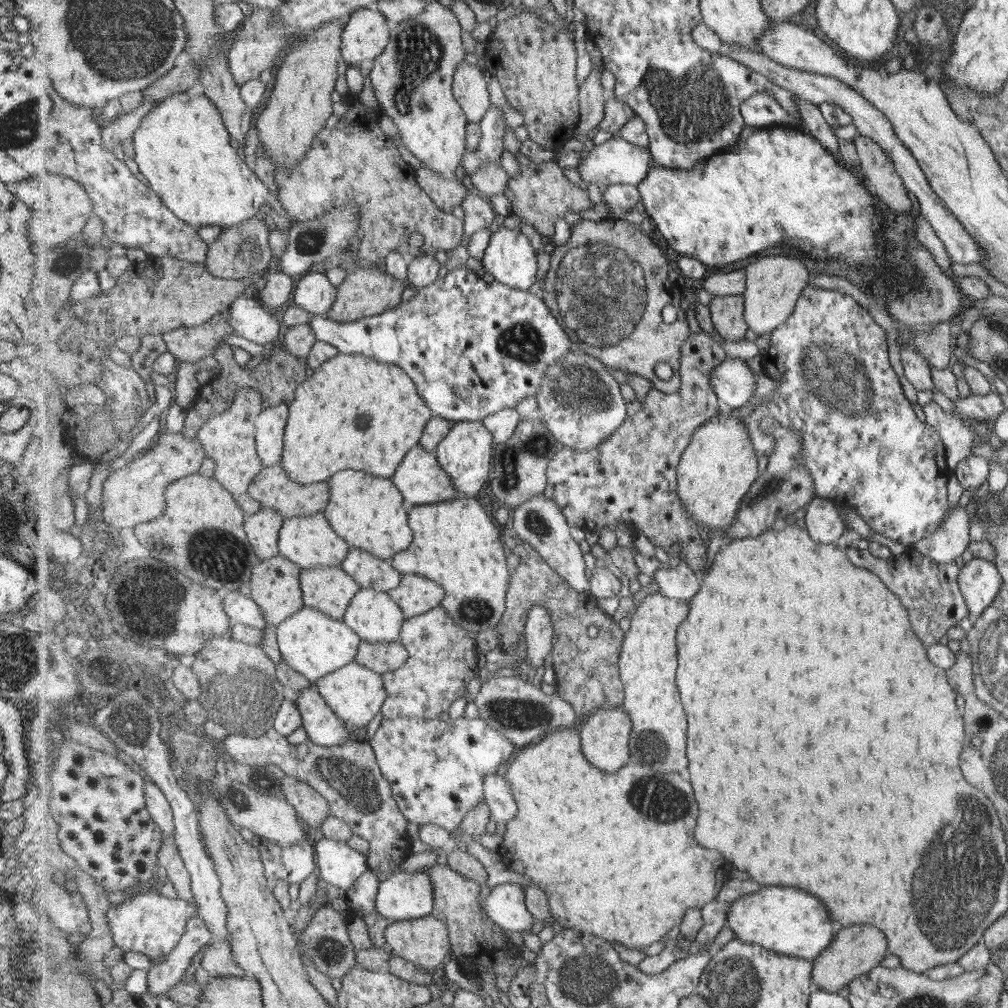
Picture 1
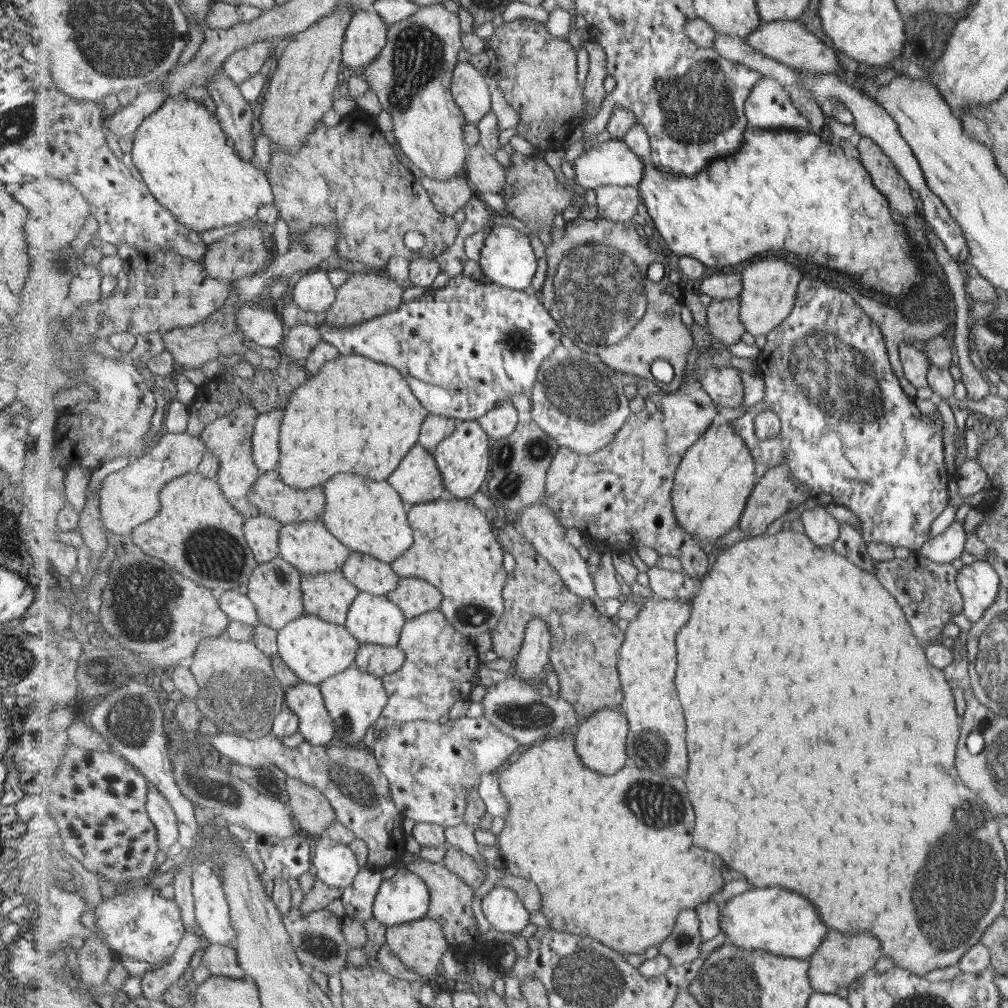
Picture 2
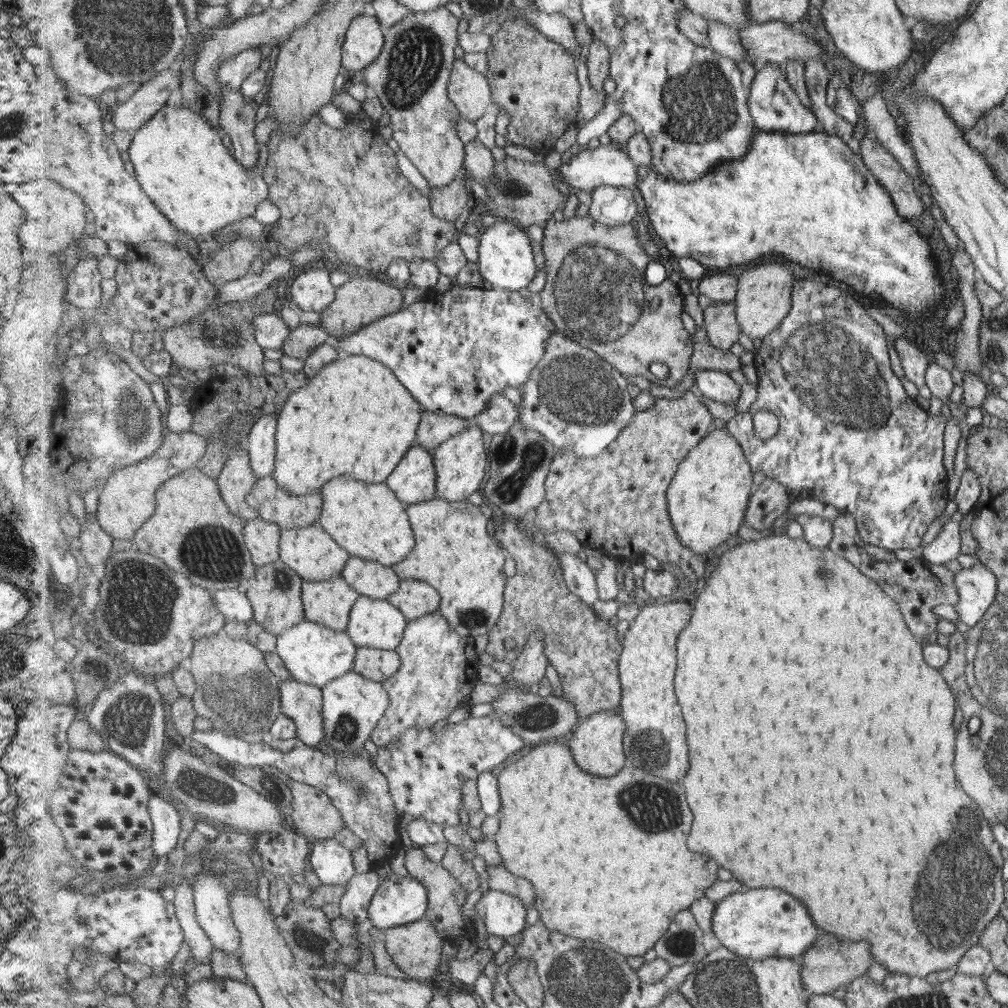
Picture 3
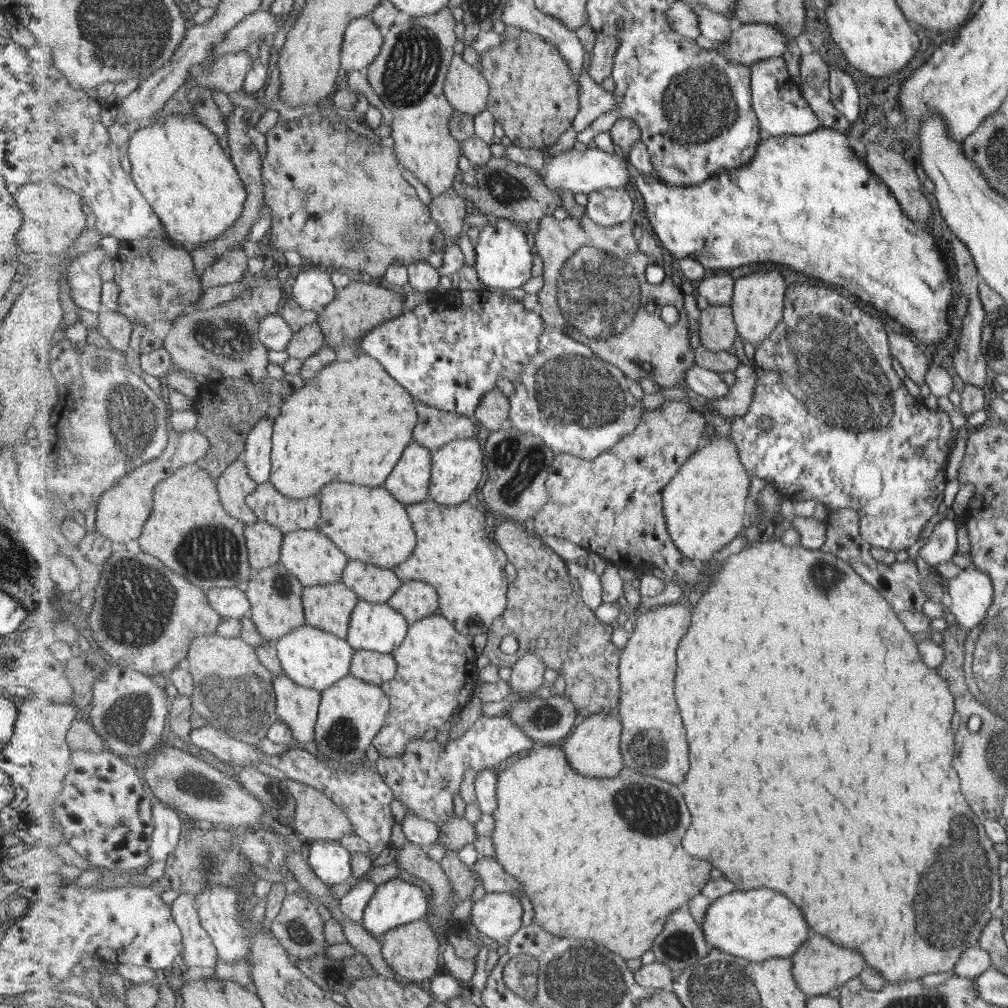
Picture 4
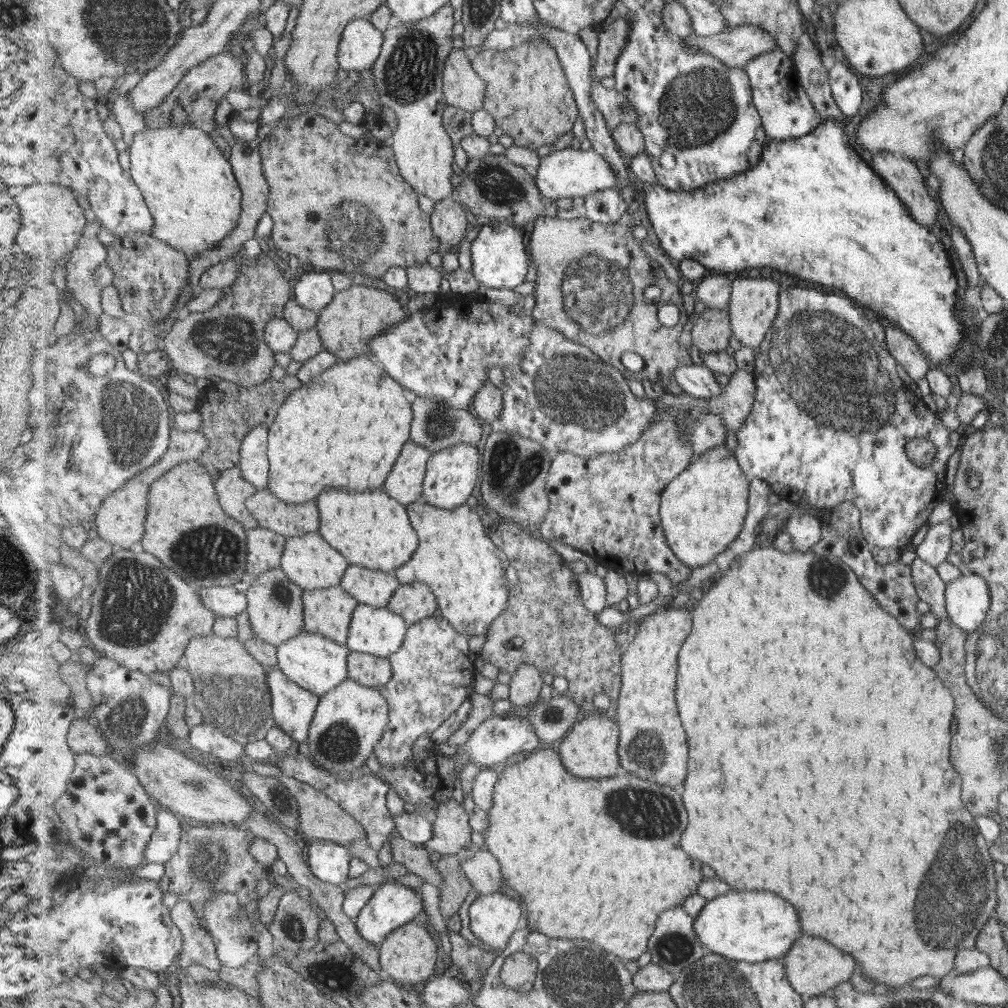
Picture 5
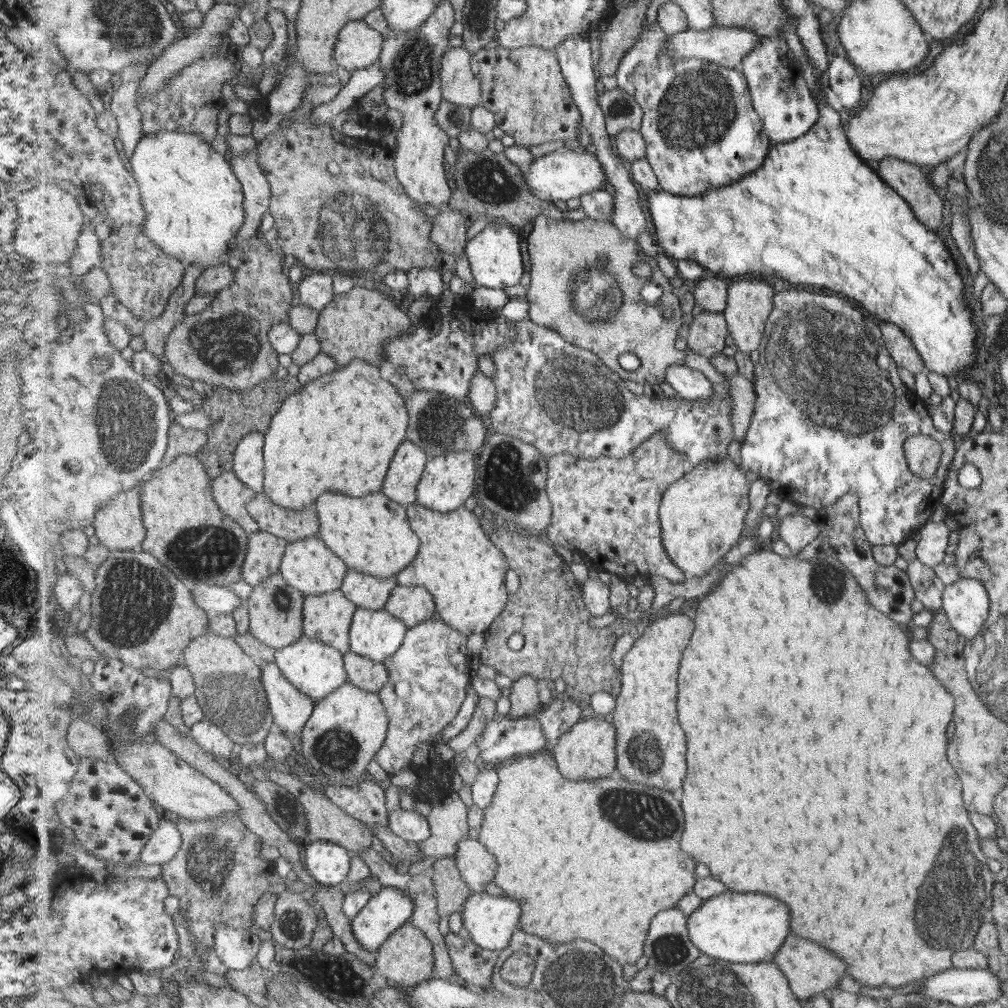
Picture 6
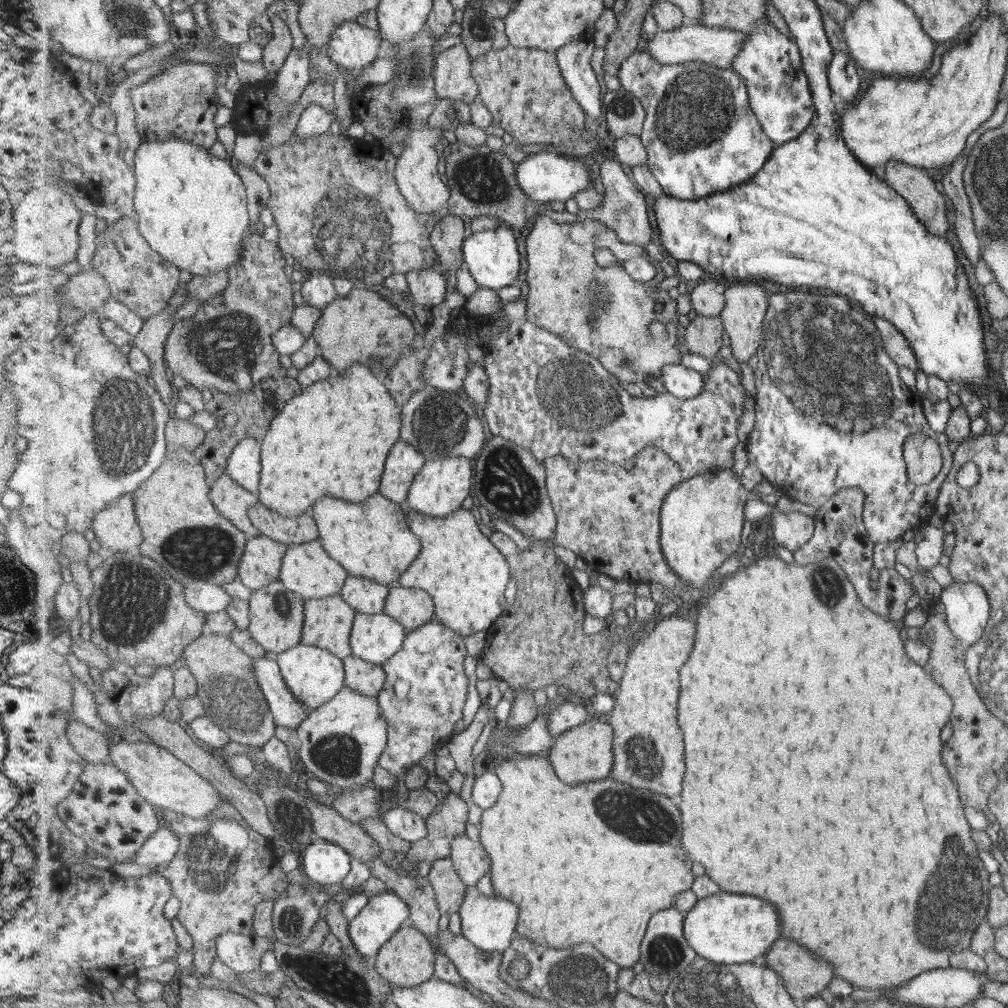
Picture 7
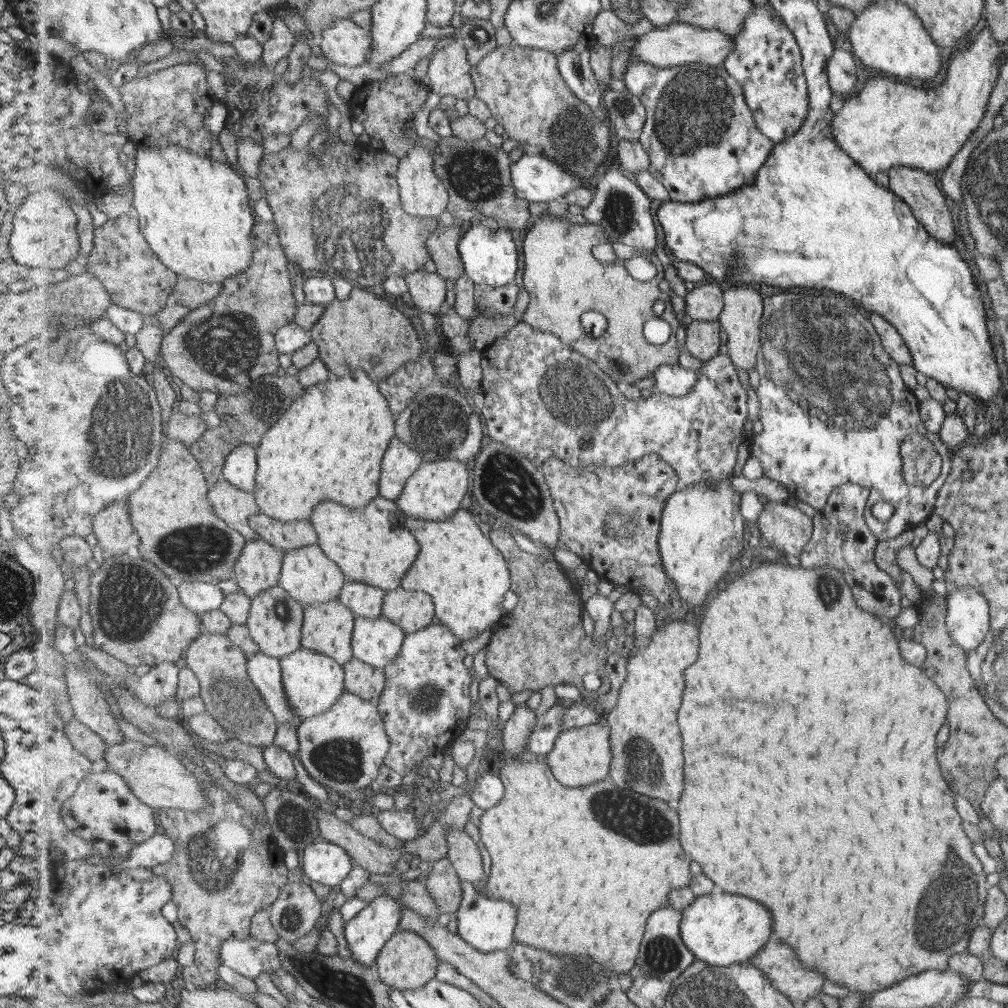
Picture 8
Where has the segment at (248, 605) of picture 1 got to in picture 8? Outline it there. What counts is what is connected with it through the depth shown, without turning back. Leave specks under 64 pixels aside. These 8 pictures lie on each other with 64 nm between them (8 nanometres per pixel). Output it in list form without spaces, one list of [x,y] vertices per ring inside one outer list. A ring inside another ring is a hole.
[[[184,580],[178,589],[185,606],[199,615],[217,610],[225,602],[223,590],[207,580]]]

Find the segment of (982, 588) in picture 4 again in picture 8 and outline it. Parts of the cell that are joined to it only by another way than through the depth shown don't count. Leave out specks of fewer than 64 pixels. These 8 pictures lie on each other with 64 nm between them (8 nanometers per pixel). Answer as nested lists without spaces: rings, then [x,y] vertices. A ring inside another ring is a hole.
[[[971,587],[948,588],[944,597],[946,629],[955,646],[968,654],[987,634],[990,625],[988,602],[983,594]]]

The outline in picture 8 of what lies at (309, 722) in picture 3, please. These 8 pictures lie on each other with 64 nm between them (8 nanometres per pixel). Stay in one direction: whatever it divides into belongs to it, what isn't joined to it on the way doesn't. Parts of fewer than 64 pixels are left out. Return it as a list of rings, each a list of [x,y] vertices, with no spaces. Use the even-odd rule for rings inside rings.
[[[260,652],[249,656],[247,668],[250,672],[249,678],[259,688],[259,694],[275,714],[276,721],[281,724],[294,720],[296,712],[285,694],[280,660]]]

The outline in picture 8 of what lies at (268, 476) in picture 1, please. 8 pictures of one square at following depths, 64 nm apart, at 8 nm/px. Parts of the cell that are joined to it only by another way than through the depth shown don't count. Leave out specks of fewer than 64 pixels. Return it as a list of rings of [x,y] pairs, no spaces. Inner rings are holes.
[[[263,512],[254,514],[250,520],[261,538],[285,551],[311,546],[319,542],[318,532],[309,519],[282,521]]]

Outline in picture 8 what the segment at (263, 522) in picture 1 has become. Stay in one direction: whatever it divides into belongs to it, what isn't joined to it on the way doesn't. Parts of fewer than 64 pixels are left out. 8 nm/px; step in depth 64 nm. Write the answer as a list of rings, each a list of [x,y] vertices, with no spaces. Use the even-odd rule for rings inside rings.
[[[260,538],[259,540],[246,541],[242,556],[236,562],[236,582],[249,598],[256,597],[260,592],[273,588],[280,584],[282,564],[286,557],[286,551],[273,546],[270,542]]]

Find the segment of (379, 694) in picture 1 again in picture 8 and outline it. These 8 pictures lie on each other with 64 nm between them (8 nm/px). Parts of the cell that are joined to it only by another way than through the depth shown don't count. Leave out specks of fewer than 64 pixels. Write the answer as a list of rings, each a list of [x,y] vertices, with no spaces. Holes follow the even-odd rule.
[[[348,691],[329,710],[303,721],[297,728],[297,737],[300,748],[297,758],[304,769],[323,787],[328,786],[342,796],[352,795],[367,788],[379,776],[379,768],[385,766],[385,758],[391,750],[390,735],[386,731],[386,722],[377,703]]]

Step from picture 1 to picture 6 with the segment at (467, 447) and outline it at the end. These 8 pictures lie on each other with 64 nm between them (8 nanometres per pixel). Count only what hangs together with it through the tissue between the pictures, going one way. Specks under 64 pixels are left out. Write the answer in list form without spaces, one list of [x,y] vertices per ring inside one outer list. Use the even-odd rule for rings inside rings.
[[[454,450],[441,456],[434,456],[429,458],[426,472],[423,473],[422,481],[418,486],[418,500],[415,503],[442,513],[457,510],[473,494],[477,480],[478,462],[473,452]]]

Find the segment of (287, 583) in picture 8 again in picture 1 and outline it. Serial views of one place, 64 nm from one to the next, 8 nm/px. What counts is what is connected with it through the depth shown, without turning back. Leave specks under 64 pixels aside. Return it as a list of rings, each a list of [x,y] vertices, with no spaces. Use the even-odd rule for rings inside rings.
[[[325,512],[285,519],[280,530],[280,552],[303,569],[317,565],[341,565],[350,552],[350,544],[332,527]]]

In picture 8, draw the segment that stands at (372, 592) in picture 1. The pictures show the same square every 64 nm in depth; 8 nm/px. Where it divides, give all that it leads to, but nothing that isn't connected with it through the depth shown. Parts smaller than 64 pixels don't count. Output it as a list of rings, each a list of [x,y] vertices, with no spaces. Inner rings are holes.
[[[385,616],[377,619],[357,617],[352,639],[354,657],[384,670],[401,654],[406,636],[400,624]]]

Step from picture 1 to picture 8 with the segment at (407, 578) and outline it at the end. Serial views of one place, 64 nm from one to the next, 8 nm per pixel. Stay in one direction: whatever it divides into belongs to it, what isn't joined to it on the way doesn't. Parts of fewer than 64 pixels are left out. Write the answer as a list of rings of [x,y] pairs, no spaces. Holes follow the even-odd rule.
[[[401,586],[386,594],[383,616],[400,624],[406,635],[409,635],[437,621],[436,604],[434,598],[425,591],[407,590]]]

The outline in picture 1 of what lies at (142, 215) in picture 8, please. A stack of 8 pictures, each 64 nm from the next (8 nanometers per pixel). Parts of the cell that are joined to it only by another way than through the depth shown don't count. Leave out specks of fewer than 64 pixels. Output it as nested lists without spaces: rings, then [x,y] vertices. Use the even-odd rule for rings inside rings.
[[[180,90],[164,98],[157,108],[143,117],[138,130],[134,133],[134,148],[138,169],[148,180],[151,188],[169,210],[195,228],[240,226],[245,221],[261,215],[261,206],[265,203],[280,219],[283,217],[289,219],[287,212],[281,208],[278,197],[257,179],[254,168],[249,168],[241,150],[233,148],[222,110],[206,94],[191,96],[186,90]]]

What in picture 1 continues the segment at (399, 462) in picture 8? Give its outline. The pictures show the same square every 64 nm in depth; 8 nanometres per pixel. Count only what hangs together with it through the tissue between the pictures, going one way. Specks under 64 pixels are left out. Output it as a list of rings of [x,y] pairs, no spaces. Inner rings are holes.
[[[421,444],[417,445],[407,454],[402,465],[394,474],[393,480],[403,493],[406,499],[405,506],[408,509],[421,505],[453,501],[460,497],[460,492],[454,480],[439,462],[437,452],[432,453],[431,451],[425,450]]]

